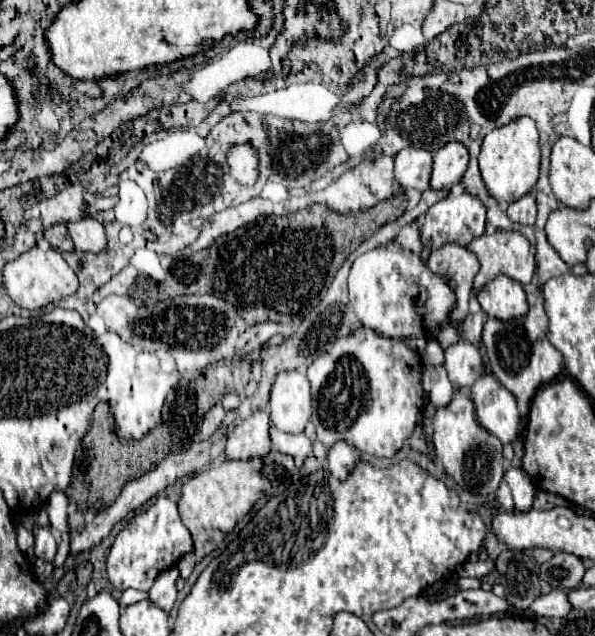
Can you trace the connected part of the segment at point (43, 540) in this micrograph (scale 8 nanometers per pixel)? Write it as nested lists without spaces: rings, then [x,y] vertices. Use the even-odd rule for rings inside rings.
[[[41,527],[39,533],[35,535],[35,555],[43,561],[53,561],[55,551],[57,551],[57,545],[55,545],[55,539],[51,535],[51,529]]]

